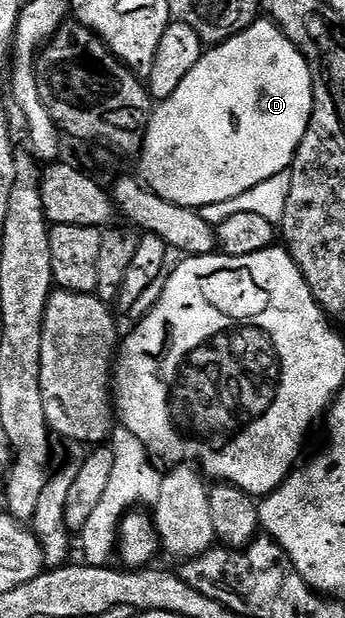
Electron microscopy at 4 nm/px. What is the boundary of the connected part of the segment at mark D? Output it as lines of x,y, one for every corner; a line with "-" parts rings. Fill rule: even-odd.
257,18
250,27
239,32
234,38
209,47
200,57
198,66
194,66
194,70
190,70
190,74
186,74
186,78
180,83
178,90
174,90
174,94
170,94
170,98
161,100
155,105
152,120
144,130
142,147
138,152
141,172
139,175
142,177
143,183
153,192
178,206
199,210
206,206
214,206
214,202
230,202
230,198
238,198
238,194
246,194
246,190
254,190
254,186
258,186
258,182
266,182
266,178
274,178
274,174
291,169
292,159
295,158
298,146
306,134
311,117
312,75
308,69
306,58
286,39
277,24
267,18

